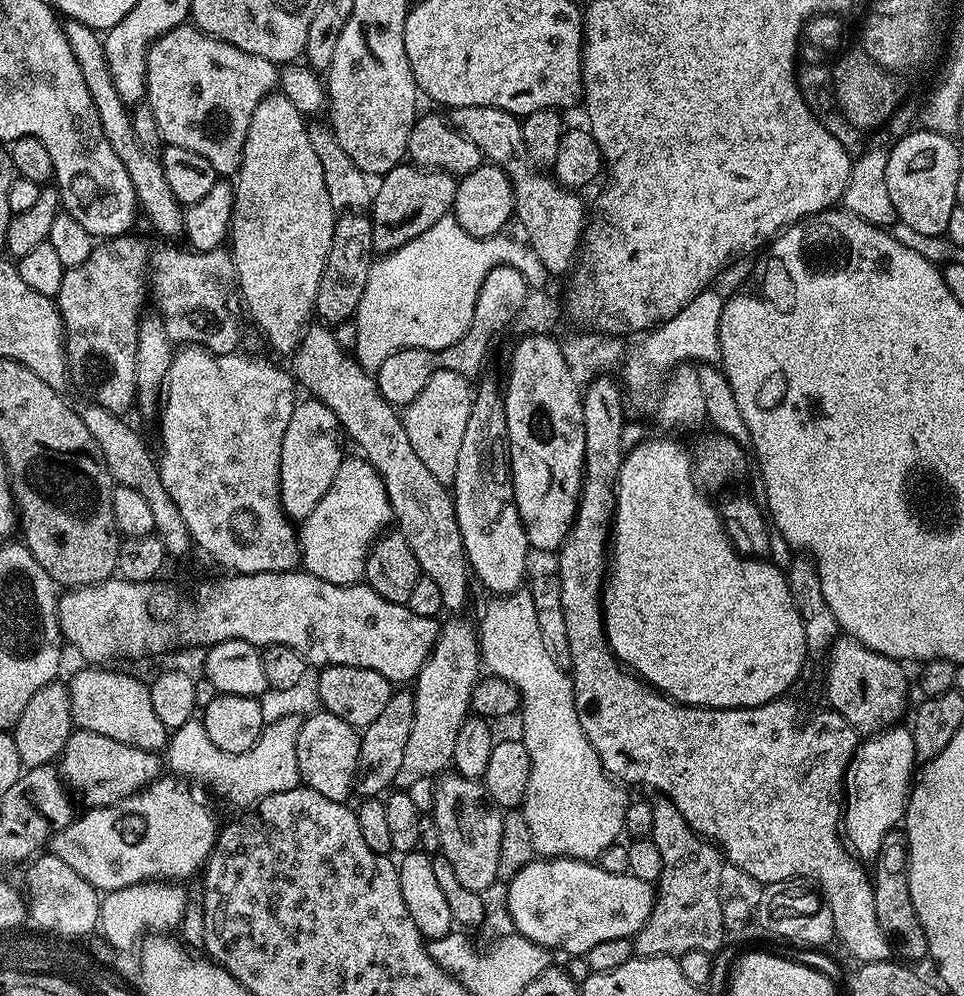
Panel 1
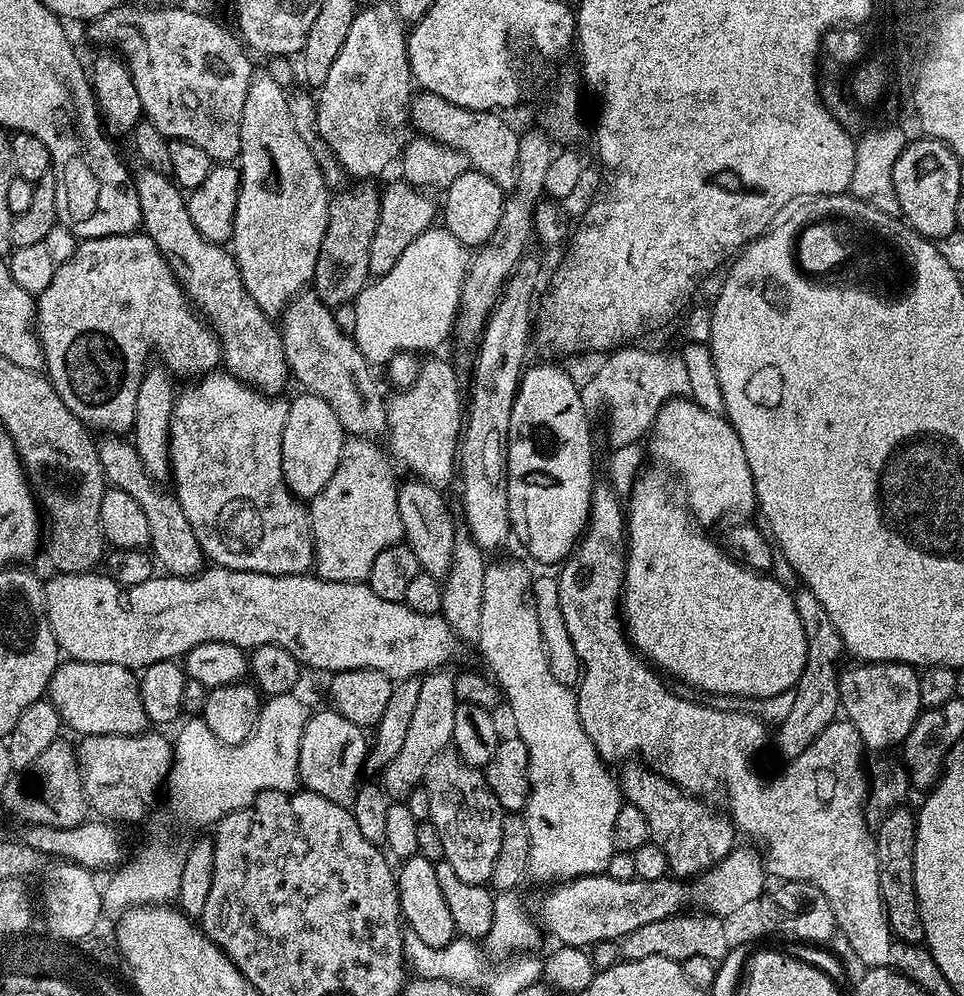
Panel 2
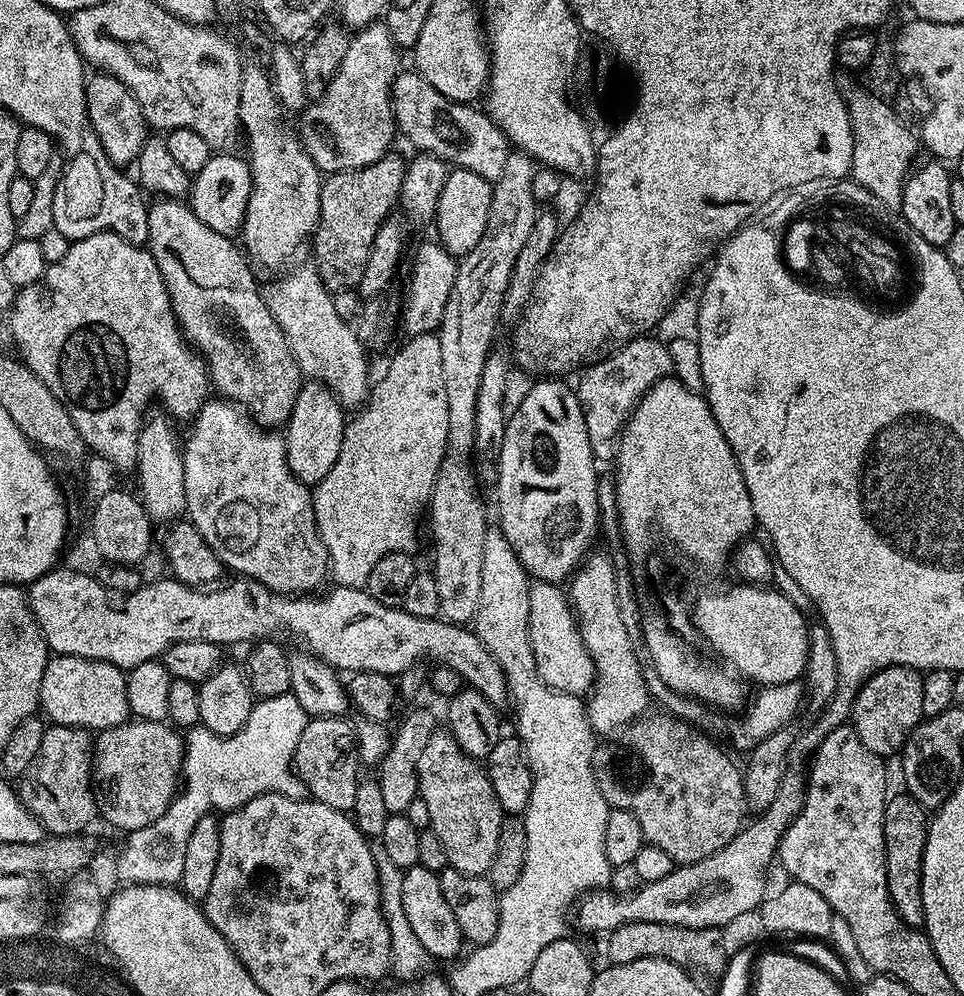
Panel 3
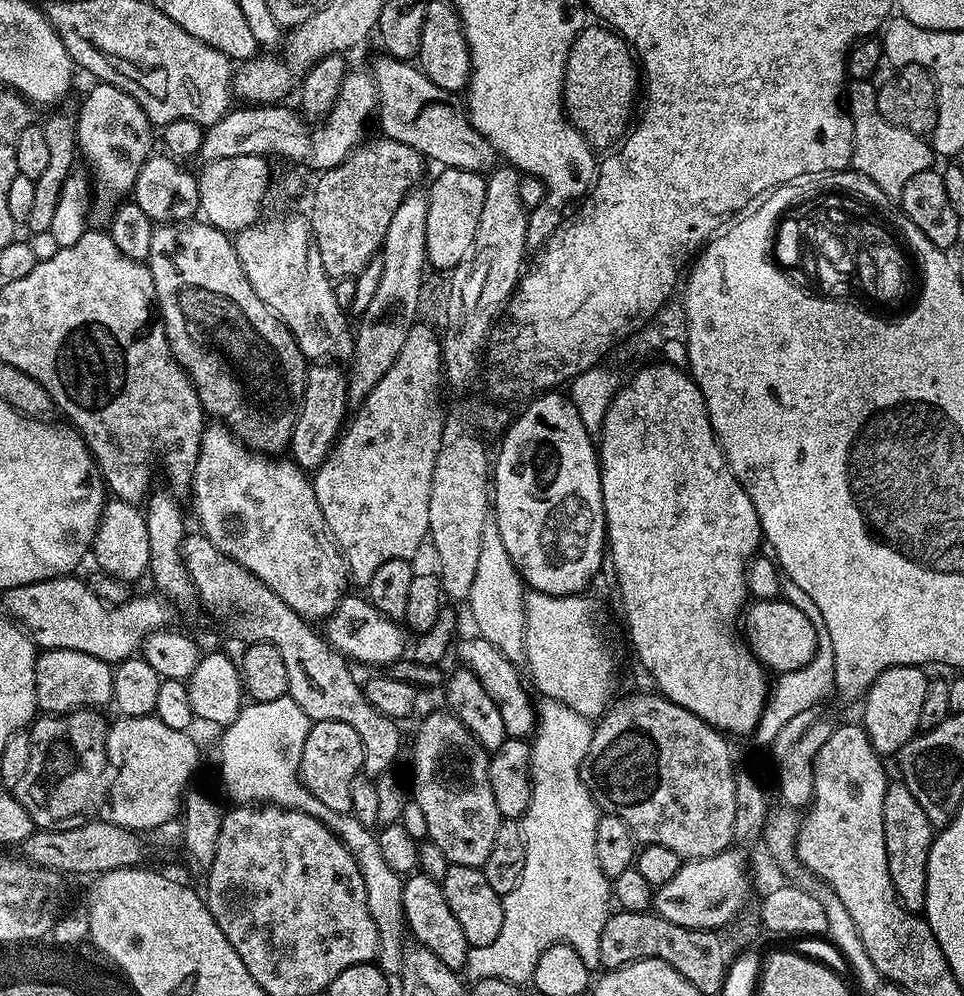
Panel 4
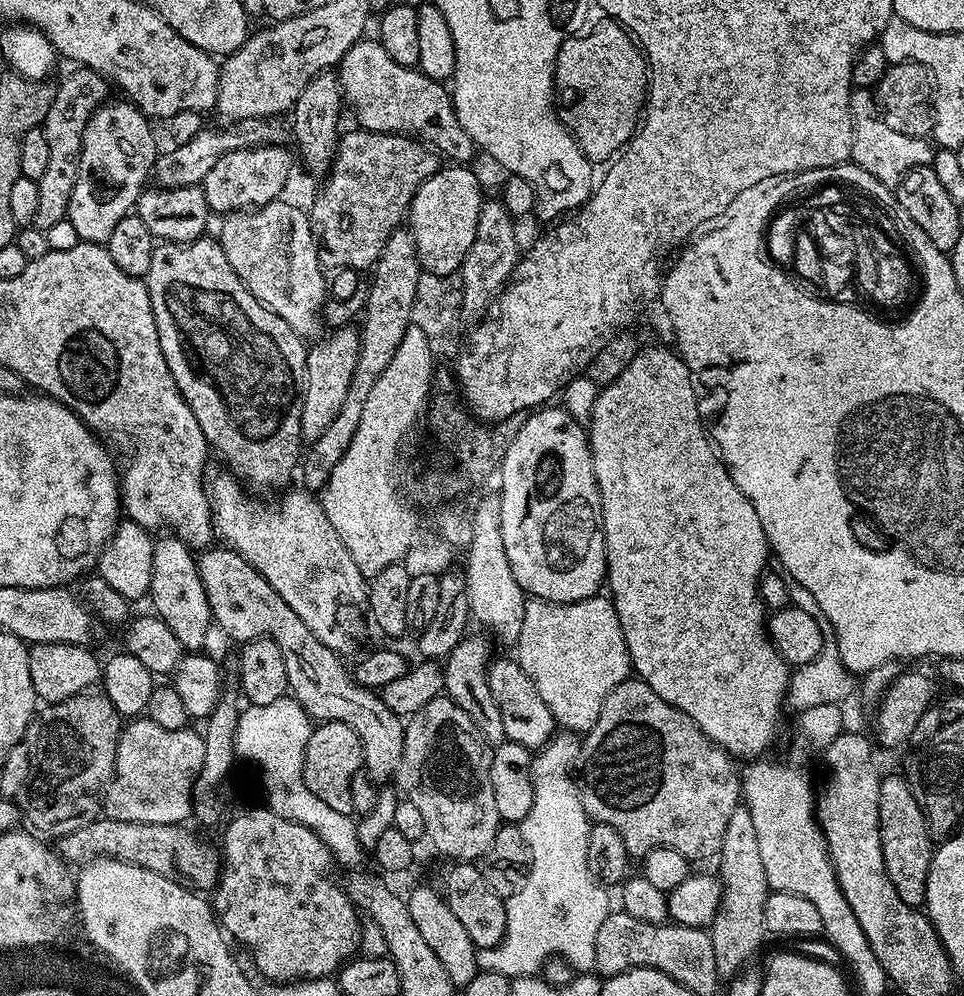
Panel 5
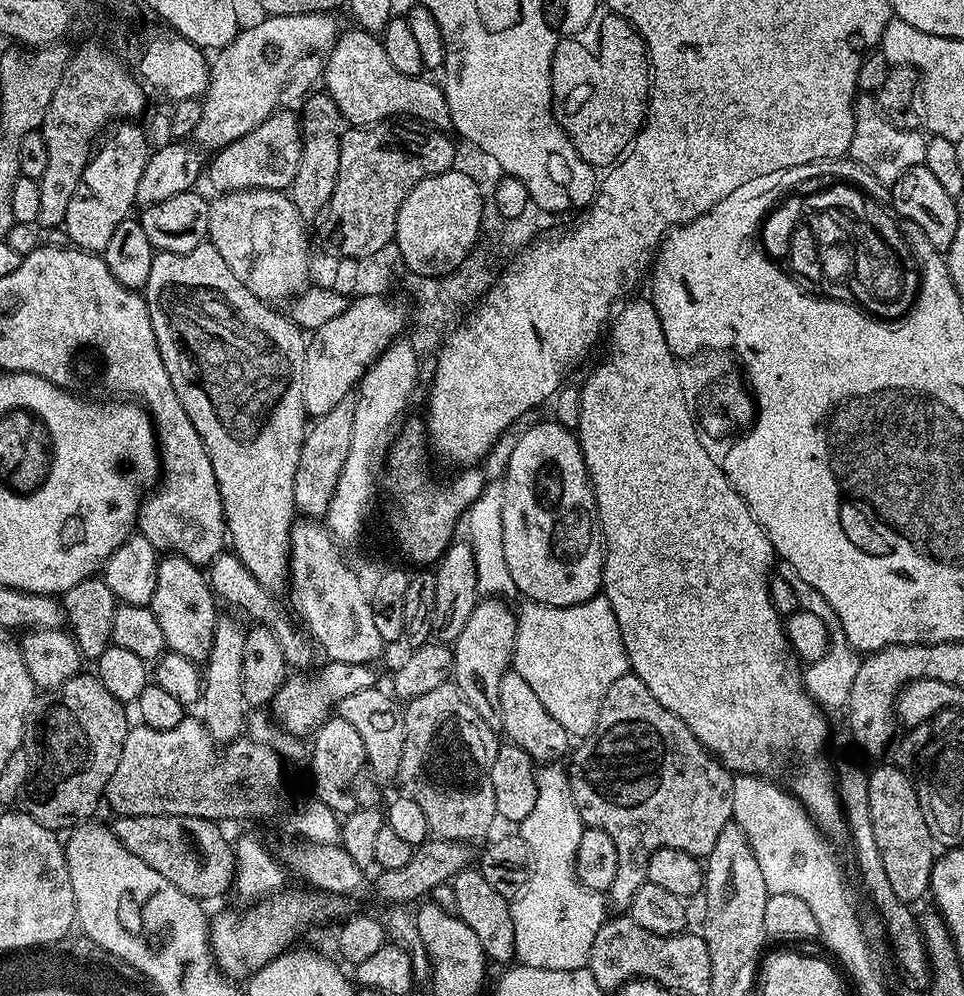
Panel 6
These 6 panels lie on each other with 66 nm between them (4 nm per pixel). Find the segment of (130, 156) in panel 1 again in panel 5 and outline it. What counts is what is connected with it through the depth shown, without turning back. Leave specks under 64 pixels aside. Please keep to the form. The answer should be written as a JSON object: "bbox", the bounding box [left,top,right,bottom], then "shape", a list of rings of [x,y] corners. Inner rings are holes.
{"bbox":[146,238,308,489],"shape":[[[201,238],[188,244],[157,243],[146,277],[150,306],[158,326],[158,342],[170,374],[194,410],[209,445],[224,459],[223,467],[245,485],[283,489],[302,460],[302,396],[308,348],[278,314],[270,311],[234,274],[219,239]]]}

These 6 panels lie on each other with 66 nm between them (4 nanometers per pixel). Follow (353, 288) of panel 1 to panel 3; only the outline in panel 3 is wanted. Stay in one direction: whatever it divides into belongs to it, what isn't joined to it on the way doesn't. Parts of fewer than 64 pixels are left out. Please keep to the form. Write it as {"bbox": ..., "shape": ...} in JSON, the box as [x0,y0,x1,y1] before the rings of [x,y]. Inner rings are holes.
{"bbox":[311,154,405,292],"shape":[[[389,154],[365,168],[329,175],[321,183],[320,221],[316,223],[311,248],[316,255],[316,273],[329,292],[359,285],[370,258],[370,246],[374,246],[374,238],[382,222],[389,219],[397,207],[405,171],[405,161]]]}

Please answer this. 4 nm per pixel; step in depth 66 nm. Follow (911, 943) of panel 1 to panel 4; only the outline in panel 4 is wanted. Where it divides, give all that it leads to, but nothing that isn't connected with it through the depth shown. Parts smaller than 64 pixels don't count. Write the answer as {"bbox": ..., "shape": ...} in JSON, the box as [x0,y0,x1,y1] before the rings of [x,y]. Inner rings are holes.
{"bbox":[882,782,934,913],"shape":[[[903,782],[888,785],[886,798],[882,802],[882,826],[886,838],[886,862],[890,866],[890,882],[894,882],[894,894],[907,912],[923,913],[926,906],[928,855],[932,849],[934,826],[930,818],[926,818],[926,810],[918,806],[914,794],[906,790]]]}

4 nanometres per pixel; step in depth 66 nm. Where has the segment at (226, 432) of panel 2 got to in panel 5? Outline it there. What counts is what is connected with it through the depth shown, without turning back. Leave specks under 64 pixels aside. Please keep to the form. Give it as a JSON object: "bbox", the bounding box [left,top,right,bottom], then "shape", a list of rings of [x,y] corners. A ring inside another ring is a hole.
{"bbox":[207,470,366,654],"shape":[[[220,470],[216,477],[207,481],[208,500],[212,503],[212,526],[217,537],[220,536],[227,547],[233,548],[254,570],[258,570],[261,576],[274,586],[274,590],[314,630],[314,638],[322,642],[330,650],[337,654],[345,654],[355,646],[356,640],[352,632],[344,624],[336,624],[336,611],[340,604],[360,604],[366,600],[366,578],[354,566],[354,558],[350,558],[350,550],[338,538],[338,530],[330,526],[330,518],[326,518],[326,510],[323,504],[311,491],[300,492],[285,491],[277,504],[267,504],[264,500],[251,500],[244,496],[245,485],[237,477],[227,470]]]}

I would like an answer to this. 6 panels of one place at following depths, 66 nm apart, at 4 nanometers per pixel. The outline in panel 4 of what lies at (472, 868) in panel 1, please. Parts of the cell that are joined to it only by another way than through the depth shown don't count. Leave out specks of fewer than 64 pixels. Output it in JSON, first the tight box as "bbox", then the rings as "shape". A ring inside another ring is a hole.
{"bbox":[410,711,502,868],"shape":[[[443,711],[430,713],[416,728],[416,737],[412,740],[410,796],[426,817],[428,840],[436,843],[445,861],[448,864],[479,868],[484,865],[486,858],[490,858],[490,850],[494,850],[494,838],[502,823],[498,802],[494,802],[494,790],[490,790],[490,756],[452,711]]]}

